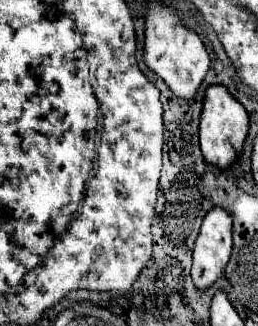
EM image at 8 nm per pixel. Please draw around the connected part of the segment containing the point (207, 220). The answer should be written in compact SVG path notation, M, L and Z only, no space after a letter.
M213 208L203 218L199 236L193 248L193 268L191 278L197 288L209 288L217 278L221 278L223 268L229 262L233 246L233 218L223 208Z

